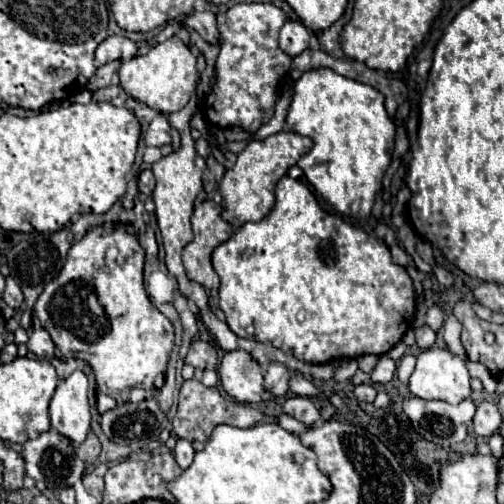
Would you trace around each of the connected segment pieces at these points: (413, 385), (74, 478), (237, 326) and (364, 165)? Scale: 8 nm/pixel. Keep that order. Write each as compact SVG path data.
M425 349L421 351L421 355L417 357L417 367L409 379L409 391L415 397L421 399L441 399L447 403L459 403L463 399L471 397L471 387L469 387L469 371L467 371L467 363L453 355L449 349Z
M55 429L39 435L37 439L29 439L23 443L23 459L25 459L25 473L35 479L37 483L45 485L47 489L57 489L57 487L67 487L75 485L83 473L85 473L85 463L75 455L73 445L67 437L57 433Z
M287 175L276 185L275 207L273 207L273 211L265 219L261 219L257 223L245 223L231 239L221 243L213 251L213 269L221 277L219 307L225 313L227 325L231 327L231 331L241 338L255 339L259 343L269 343L269 345L273 345L277 349L289 351L289 353L293 353L295 359L301 359L301 361L329 363L331 359L337 359L337 357L359 357L359 355L365 355L365 353L383 355L393 345L397 345L401 341L401 337L405 335L405 331L413 323L413 313L415 313L415 289L413 289L413 281L411 281L411 277L407 275L407 271L403 267L393 263L389 247L383 241L379 241L377 237L373 237L369 233L365 233L363 229L355 227L353 223L347 223L343 217L339 217L339 215L327 215L321 209L321 205L317 203L315 195L309 191L309 187L303 185L297 179L287 177Z
M317 69L317 71L307 71L303 77L295 83L295 93L293 93L293 103L289 107L287 127L293 129L299 135L307 135L313 139L313 149L303 155L297 161L297 167L303 169L307 181L315 187L315 191L327 199L335 211L347 217L356 216L361 221L367 221L375 203L375 197L381 189L383 175L391 163L393 147L395 147L395 123L389 119L385 105L383 105L383 95L373 89L371 85L347 79L331 69Z

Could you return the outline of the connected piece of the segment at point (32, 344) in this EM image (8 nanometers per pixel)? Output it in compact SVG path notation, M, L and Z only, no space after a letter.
M43 327L33 329L33 331L29 333L27 349L29 349L31 353L35 353L37 357L45 357L45 359L49 359L49 357L55 355L55 345L53 345L53 341L51 341L51 335L49 335Z

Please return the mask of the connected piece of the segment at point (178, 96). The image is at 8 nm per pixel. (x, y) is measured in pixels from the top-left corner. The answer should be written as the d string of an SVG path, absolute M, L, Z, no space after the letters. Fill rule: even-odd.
M171 37L155 47L147 55L133 57L129 61L123 61L119 69L121 87L127 95L131 95L137 101L143 101L155 111L161 111L165 115L175 113L183 109L195 91L199 73L195 67L195 55L187 49L187 45L179 37Z

